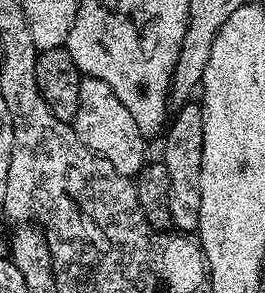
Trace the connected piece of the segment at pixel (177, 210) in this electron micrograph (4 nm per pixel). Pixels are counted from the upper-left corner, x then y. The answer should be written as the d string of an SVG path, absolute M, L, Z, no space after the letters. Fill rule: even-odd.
M186 103L179 109L182 110L175 117L173 114L165 130L166 146L162 149L160 160L168 167L170 176L170 210L174 220L173 228L190 235L197 230L200 219L200 155L204 151L204 119L201 104Z

